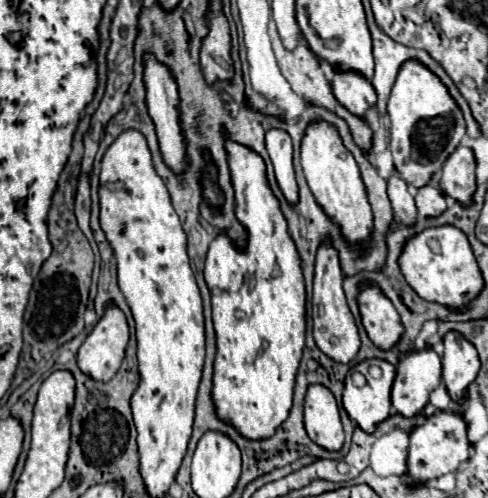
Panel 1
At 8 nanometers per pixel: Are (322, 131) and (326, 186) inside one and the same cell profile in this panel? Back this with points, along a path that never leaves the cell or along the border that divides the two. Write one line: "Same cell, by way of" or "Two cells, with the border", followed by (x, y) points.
Same cell, by way of (325, 159)

